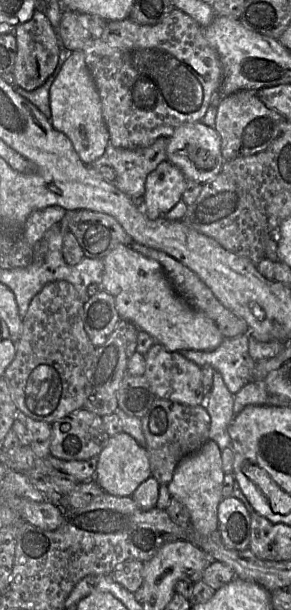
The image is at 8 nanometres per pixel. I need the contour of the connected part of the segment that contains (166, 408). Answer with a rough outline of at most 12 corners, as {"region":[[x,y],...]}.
{"region":[[156,398],[140,418],[151,476],[168,485],[209,438],[202,404]]}

